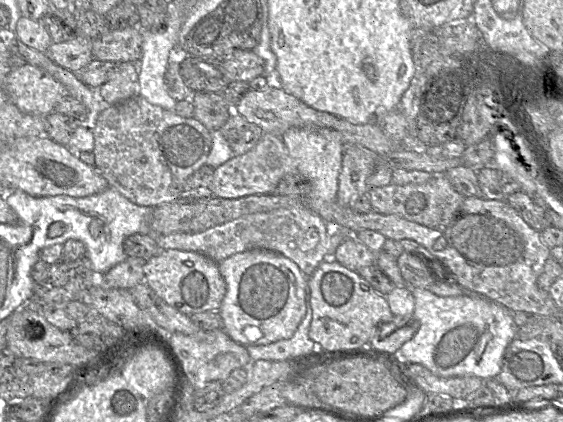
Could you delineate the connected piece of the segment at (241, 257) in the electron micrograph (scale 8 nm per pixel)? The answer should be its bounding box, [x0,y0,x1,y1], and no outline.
[218,250,306,346]

